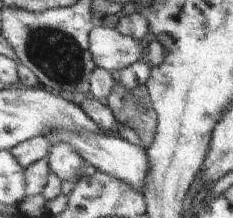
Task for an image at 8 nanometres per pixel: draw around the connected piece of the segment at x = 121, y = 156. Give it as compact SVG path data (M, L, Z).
M54 132L48 134L46 138L50 138L54 144L58 142L68 142L72 146L76 146L76 150L84 156L84 160L94 166L98 172L106 172L126 184L130 184L132 188L136 188L138 192L144 194L144 190L148 188L148 176L152 172L152 164L150 164L150 156L148 150L136 144L130 144L118 136L98 136L98 134L72 134L72 132Z

